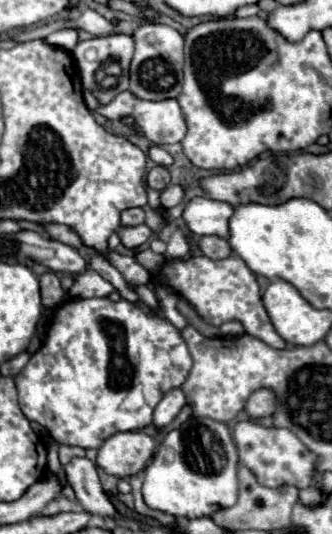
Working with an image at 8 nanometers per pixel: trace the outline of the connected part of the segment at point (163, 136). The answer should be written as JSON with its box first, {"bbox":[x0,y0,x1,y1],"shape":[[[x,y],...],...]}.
{"bbox":[83,90,187,146],"shape":[[[85,90],[83,94],[87,106],[93,110],[93,112],[99,112],[103,114],[105,118],[109,120],[125,120],[125,118],[133,118],[135,120],[135,126],[141,128],[141,132],[157,146],[165,146],[165,144],[175,144],[175,142],[181,142],[185,132],[187,132],[187,124],[183,120],[183,114],[181,114],[181,108],[177,104],[177,100],[161,100],[161,102],[149,102],[149,100],[141,100],[137,96],[133,96],[131,92],[121,92],[111,104],[107,106],[101,106],[93,96],[91,92]]]}

